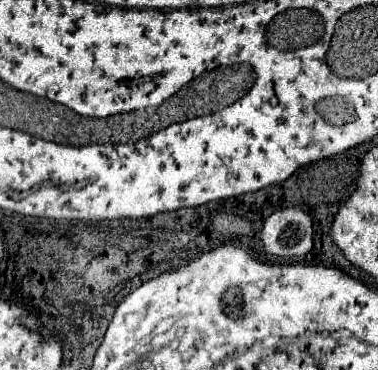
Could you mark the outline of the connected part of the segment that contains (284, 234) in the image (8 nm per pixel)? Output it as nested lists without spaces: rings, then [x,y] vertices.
[[[285,207],[269,215],[261,229],[269,255],[301,257],[313,249],[313,219],[301,207]]]

